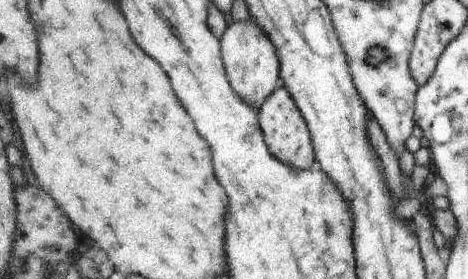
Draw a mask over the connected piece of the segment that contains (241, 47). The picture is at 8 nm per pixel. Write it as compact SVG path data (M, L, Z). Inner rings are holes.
M252 18L245 22L234 22L222 34L222 58L226 63L226 75L230 85L256 111L261 109L277 88L275 82L281 74L281 63L275 56L274 43L270 37Z

